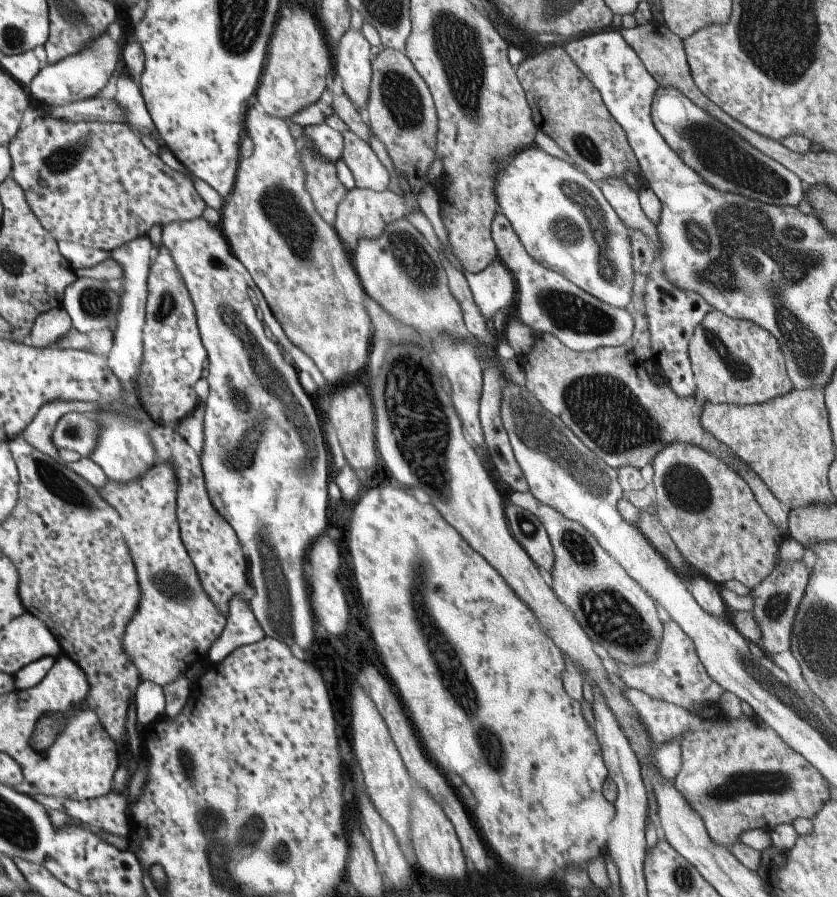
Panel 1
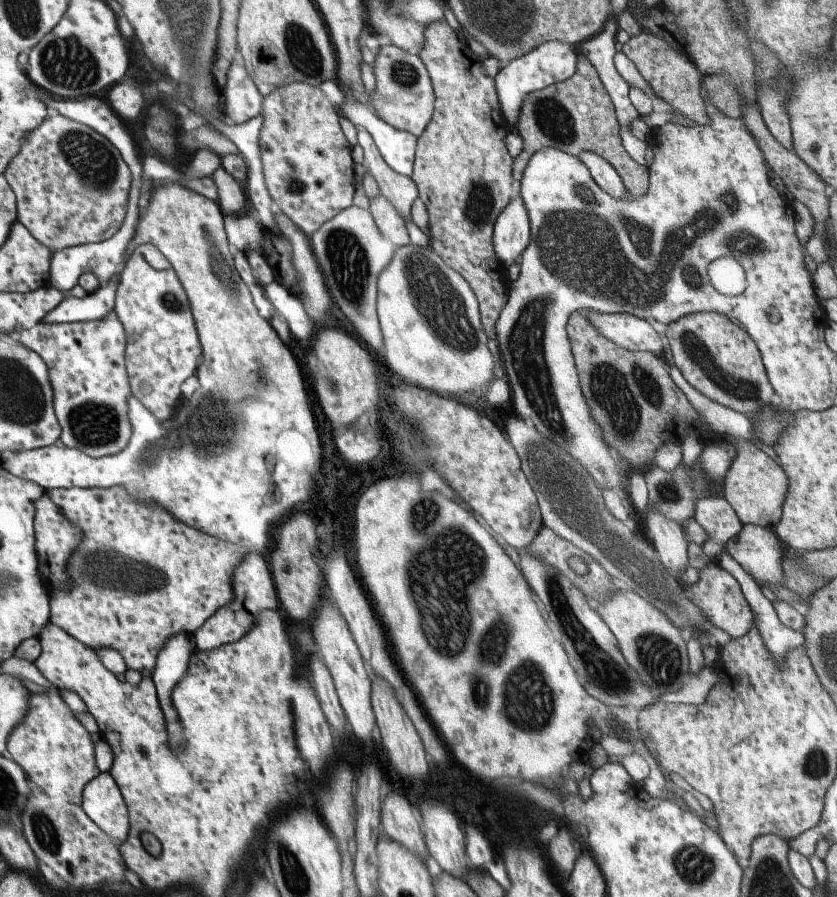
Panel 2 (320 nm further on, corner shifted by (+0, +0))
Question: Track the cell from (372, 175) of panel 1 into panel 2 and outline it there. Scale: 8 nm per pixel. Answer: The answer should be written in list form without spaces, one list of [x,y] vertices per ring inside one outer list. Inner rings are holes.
[[[380,194],[370,201],[371,214],[381,232],[388,238],[389,244],[393,248],[411,244],[404,220],[400,217],[400,214],[397,214],[394,206],[391,206],[385,195]]]

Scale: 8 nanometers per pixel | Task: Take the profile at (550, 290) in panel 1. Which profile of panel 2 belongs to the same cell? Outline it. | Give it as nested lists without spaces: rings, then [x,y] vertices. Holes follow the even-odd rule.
[[[591,313],[584,316],[608,341],[630,351],[647,351],[663,357],[664,341],[643,319],[629,313]]]

